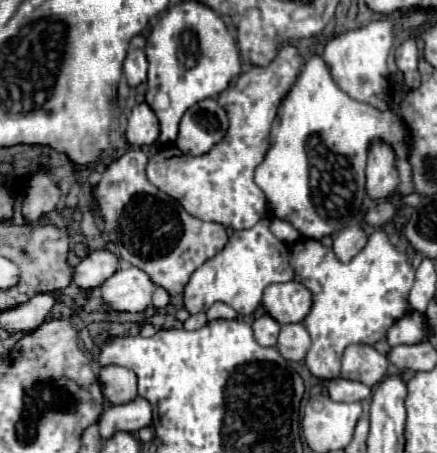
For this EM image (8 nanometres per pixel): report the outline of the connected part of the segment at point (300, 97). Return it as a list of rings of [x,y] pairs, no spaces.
[[[312,55],[298,75],[294,89],[290,89],[278,109],[270,129],[270,149],[254,173],[254,183],[264,191],[268,199],[268,213],[288,221],[294,225],[294,229],[298,229],[302,237],[308,239],[322,239],[332,231],[352,223],[360,215],[360,205],[366,195],[364,169],[368,143],[372,139],[381,139],[391,144],[393,149],[399,149],[398,155],[402,157],[408,155],[408,131],[402,119],[394,111],[378,111],[342,93],[338,85],[334,85],[322,57]]]

